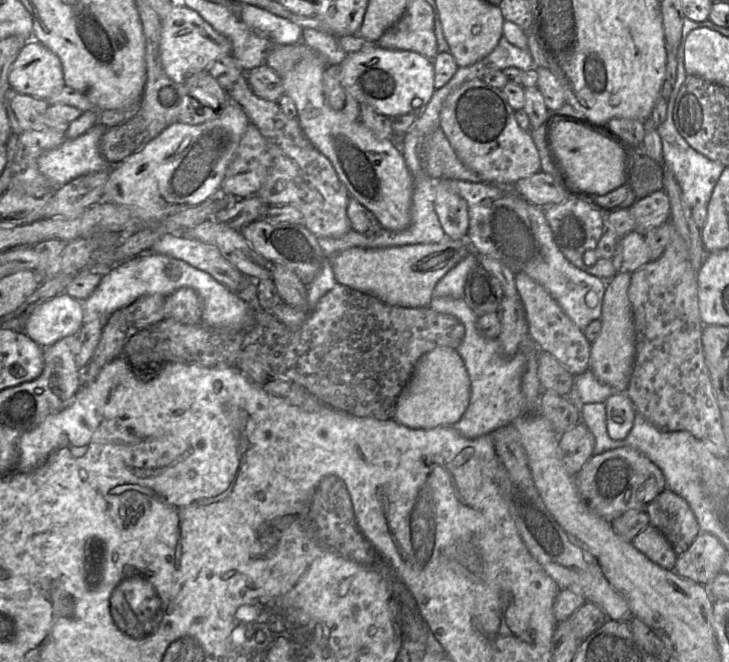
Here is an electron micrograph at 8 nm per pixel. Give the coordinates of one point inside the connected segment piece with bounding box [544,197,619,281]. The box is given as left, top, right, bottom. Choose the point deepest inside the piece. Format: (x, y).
(577, 226)

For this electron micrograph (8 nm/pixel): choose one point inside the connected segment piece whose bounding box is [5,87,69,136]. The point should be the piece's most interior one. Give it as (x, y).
(25, 112)

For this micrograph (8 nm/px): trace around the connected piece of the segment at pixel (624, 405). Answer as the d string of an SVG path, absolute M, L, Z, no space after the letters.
M615 392L605 401L607 433L613 440L627 437L633 427L637 413L630 397L623 392Z

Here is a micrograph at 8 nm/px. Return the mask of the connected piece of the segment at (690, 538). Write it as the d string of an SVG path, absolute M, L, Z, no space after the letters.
M668 489L649 503L645 512L649 516L650 525L668 539L678 556L689 549L701 532L686 500Z

